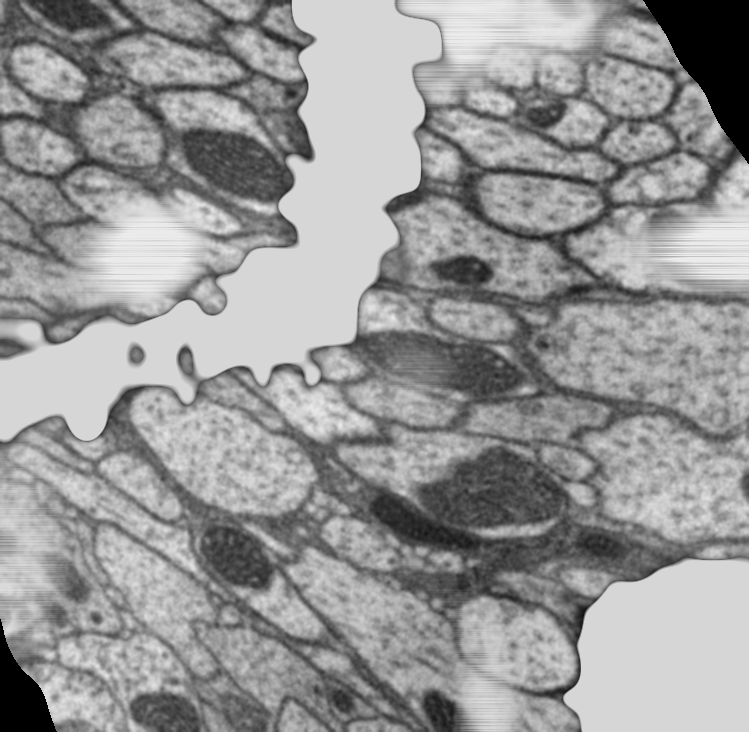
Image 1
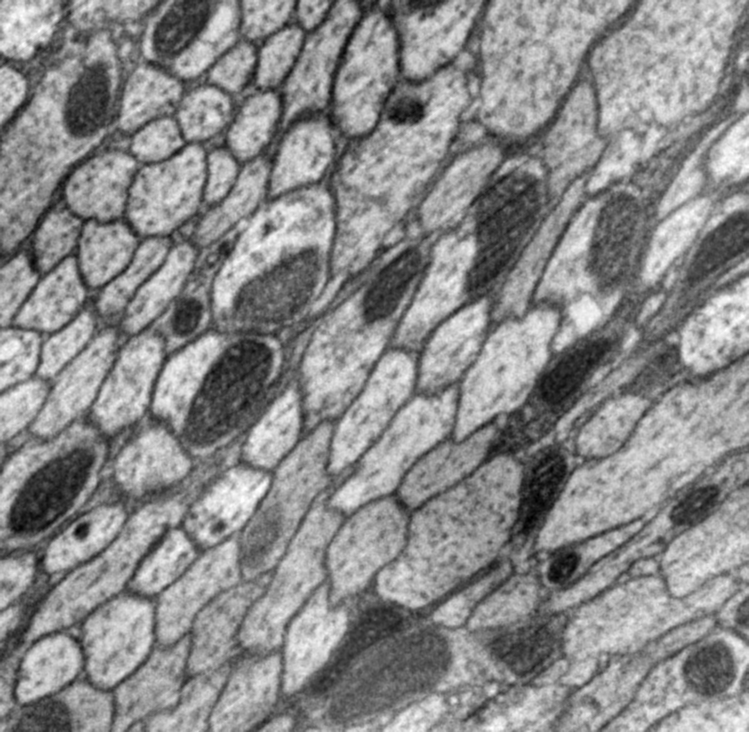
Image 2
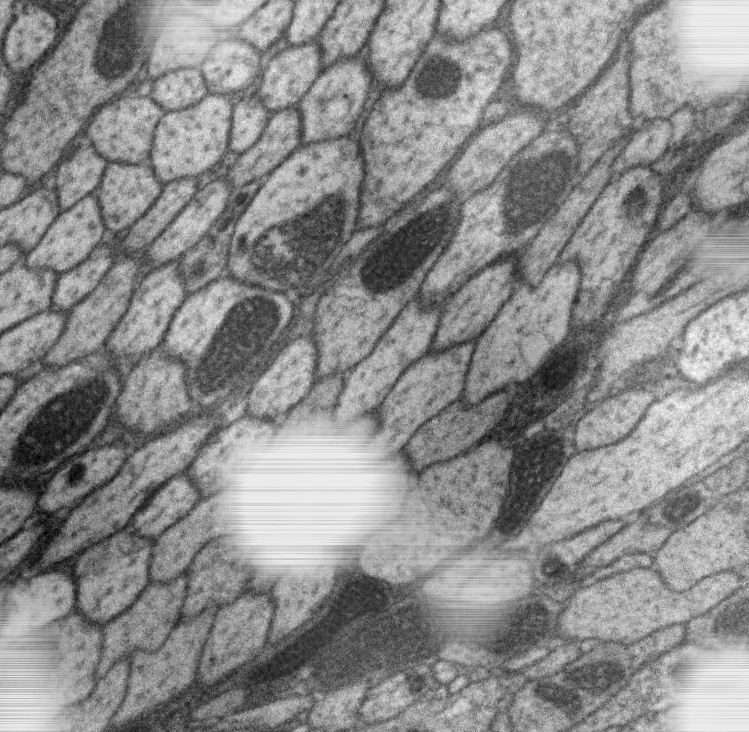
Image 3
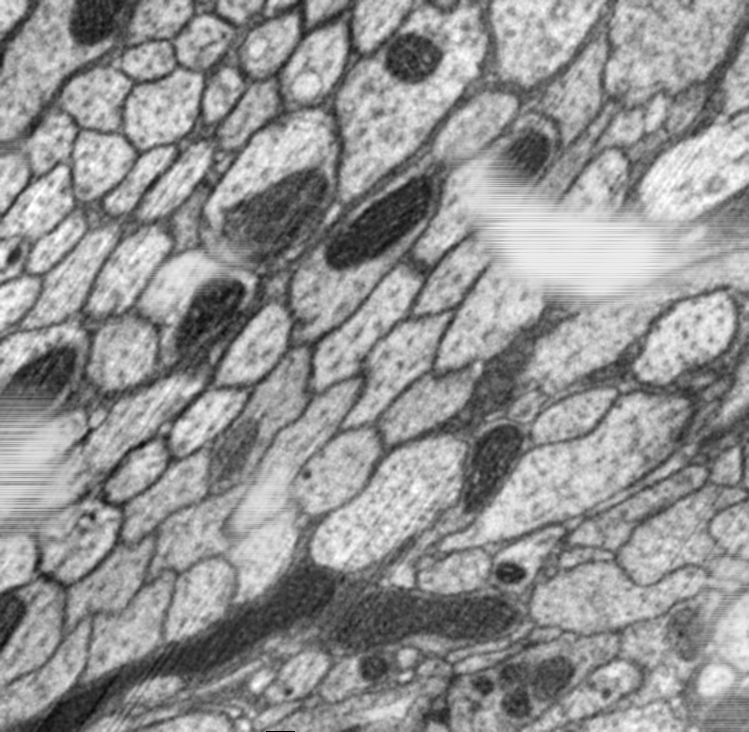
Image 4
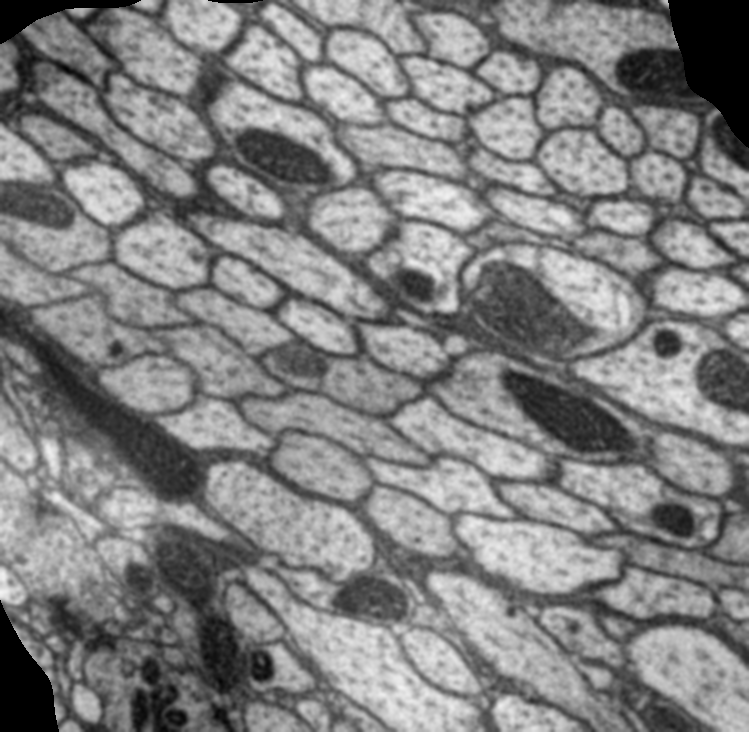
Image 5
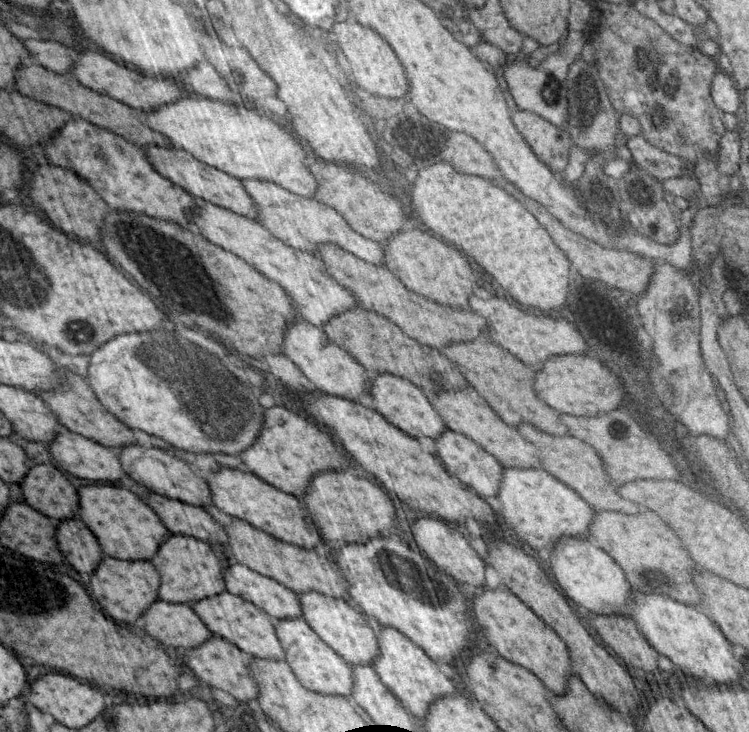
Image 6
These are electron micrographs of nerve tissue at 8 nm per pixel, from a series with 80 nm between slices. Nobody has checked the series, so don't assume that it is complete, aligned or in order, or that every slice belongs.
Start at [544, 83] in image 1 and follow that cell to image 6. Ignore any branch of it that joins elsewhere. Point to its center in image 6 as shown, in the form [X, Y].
[6, 459]

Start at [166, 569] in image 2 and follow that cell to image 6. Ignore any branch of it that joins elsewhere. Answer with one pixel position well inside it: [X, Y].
[478, 470]

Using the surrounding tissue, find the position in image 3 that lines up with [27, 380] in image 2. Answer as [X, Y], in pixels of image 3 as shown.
[30, 325]

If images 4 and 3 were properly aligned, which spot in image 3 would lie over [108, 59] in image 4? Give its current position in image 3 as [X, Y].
[138, 80]

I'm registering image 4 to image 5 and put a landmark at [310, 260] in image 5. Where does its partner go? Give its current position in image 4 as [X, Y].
[154, 387]

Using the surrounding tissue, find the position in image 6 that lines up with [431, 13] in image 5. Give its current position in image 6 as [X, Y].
[250, 700]

